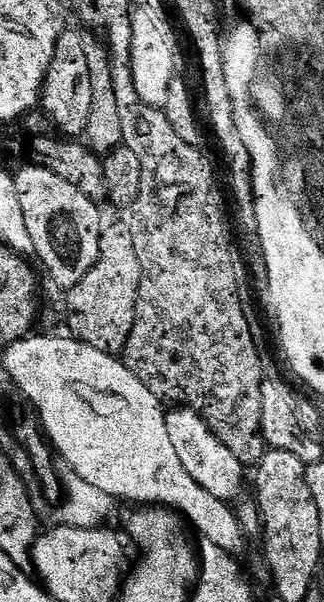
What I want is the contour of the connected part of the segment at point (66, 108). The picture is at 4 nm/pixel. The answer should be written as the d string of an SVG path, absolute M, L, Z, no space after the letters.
M71 28L64 29L57 40L53 64L49 66L47 79L43 85L41 110L56 126L60 135L71 140L79 140L86 135L89 124L89 108L93 104L93 80L89 80L89 64L85 62L84 35Z

